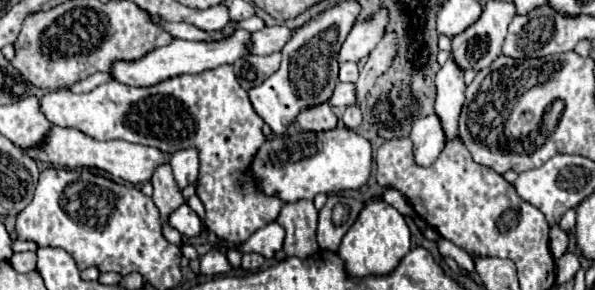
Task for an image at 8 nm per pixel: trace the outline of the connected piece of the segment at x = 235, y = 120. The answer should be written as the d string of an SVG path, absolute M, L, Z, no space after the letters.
M222 65L218 69L210 69L198 75L178 75L154 87L128 87L124 83L110 81L86 95L76 95L70 89L58 89L40 97L40 111L52 125L74 127L98 141L124 139L130 143L156 147L162 153L170 155L180 149L194 147L200 157L196 195L206 207L208 229L216 233L222 241L238 245L244 243L254 231L276 221L284 205L278 195L262 195L262 191L254 187L254 179L250 179L250 159L254 159L258 147L262 147L262 143L266 141L262 133L264 121L254 111L248 93L238 85L232 65Z

